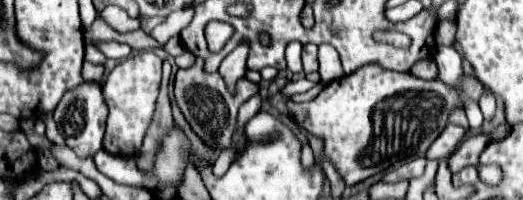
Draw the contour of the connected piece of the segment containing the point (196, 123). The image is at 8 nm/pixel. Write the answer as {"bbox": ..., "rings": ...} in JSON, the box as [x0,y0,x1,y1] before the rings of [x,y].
{"bbox":[175,57,259,159],"rings":[[[201,57],[195,61],[193,67],[179,69],[175,75],[175,101],[177,101],[177,107],[181,109],[183,117],[191,125],[193,133],[211,149],[225,151],[225,149],[235,147],[235,159],[241,157],[241,151],[247,149],[247,145],[249,145],[247,139],[241,139],[237,145],[233,143],[233,135],[237,131],[237,111],[257,91],[259,91],[259,87],[255,83],[251,83],[249,79],[239,79],[235,85],[235,93],[231,93],[227,89],[225,79],[219,73],[203,71]]]}

